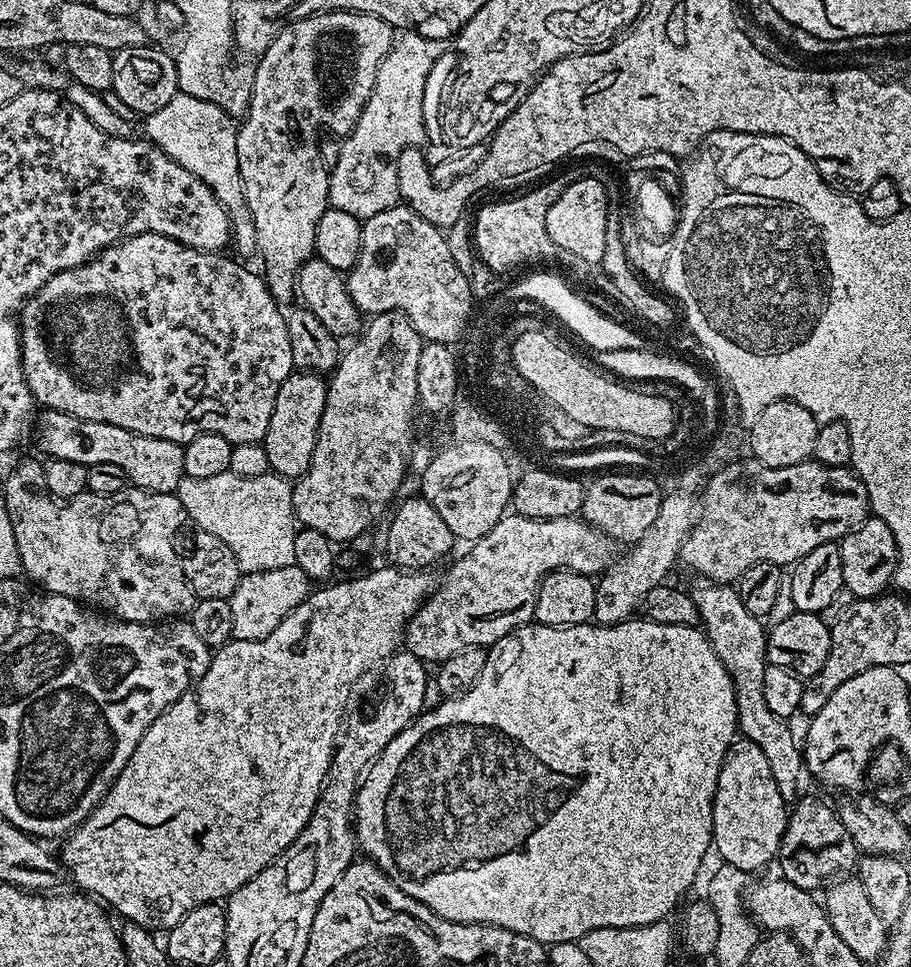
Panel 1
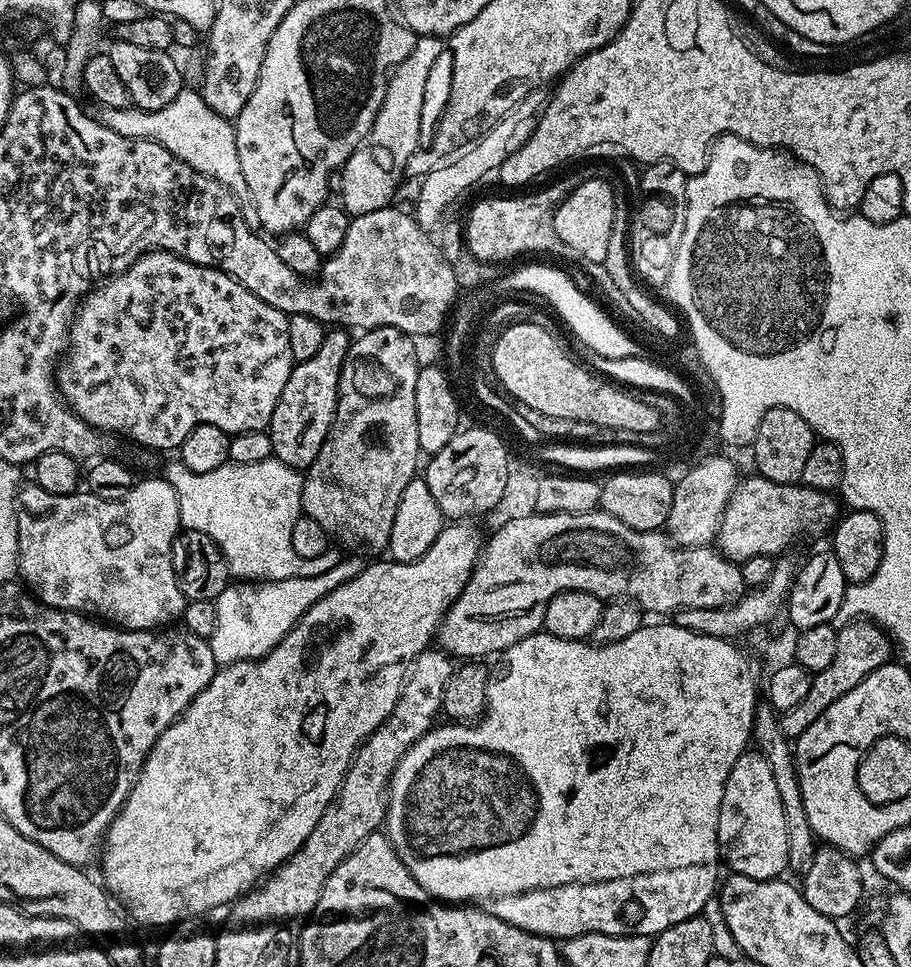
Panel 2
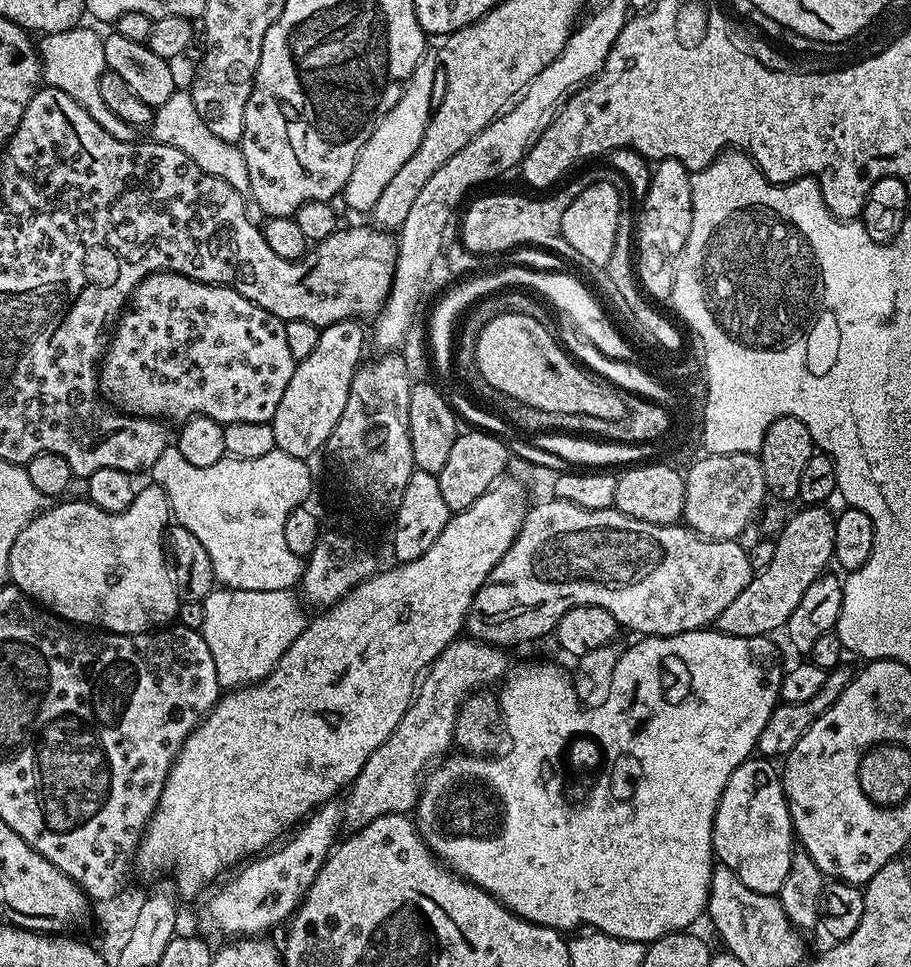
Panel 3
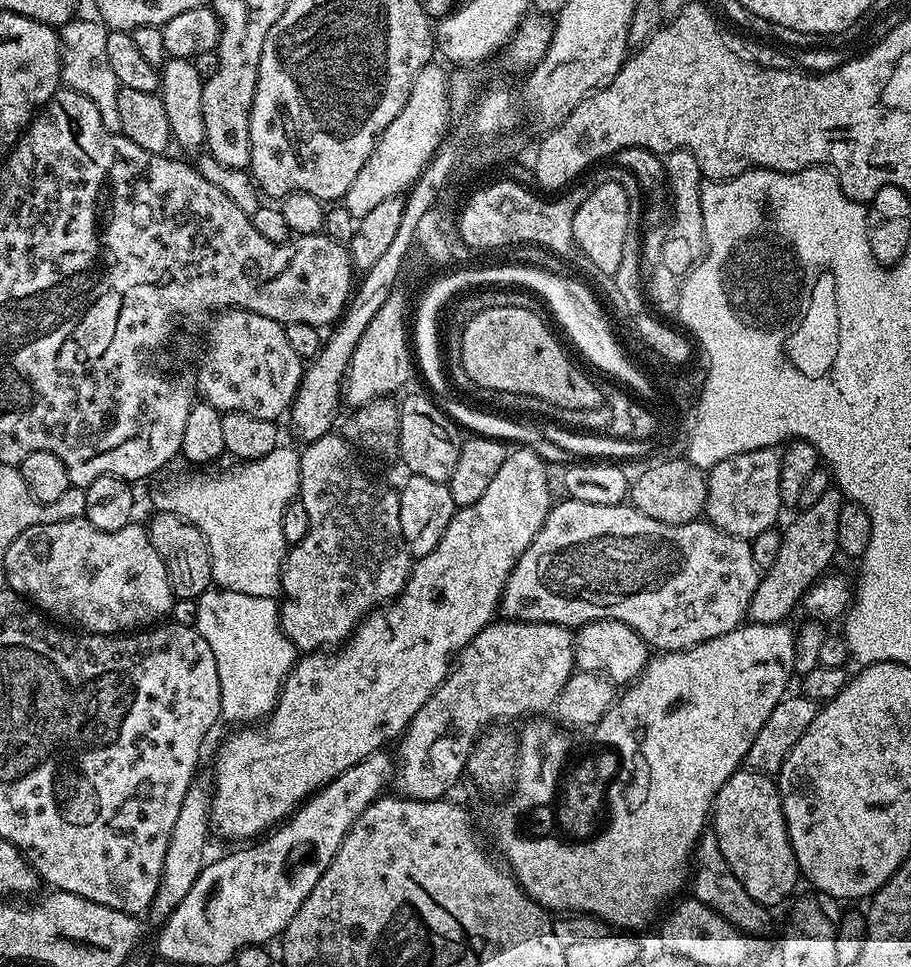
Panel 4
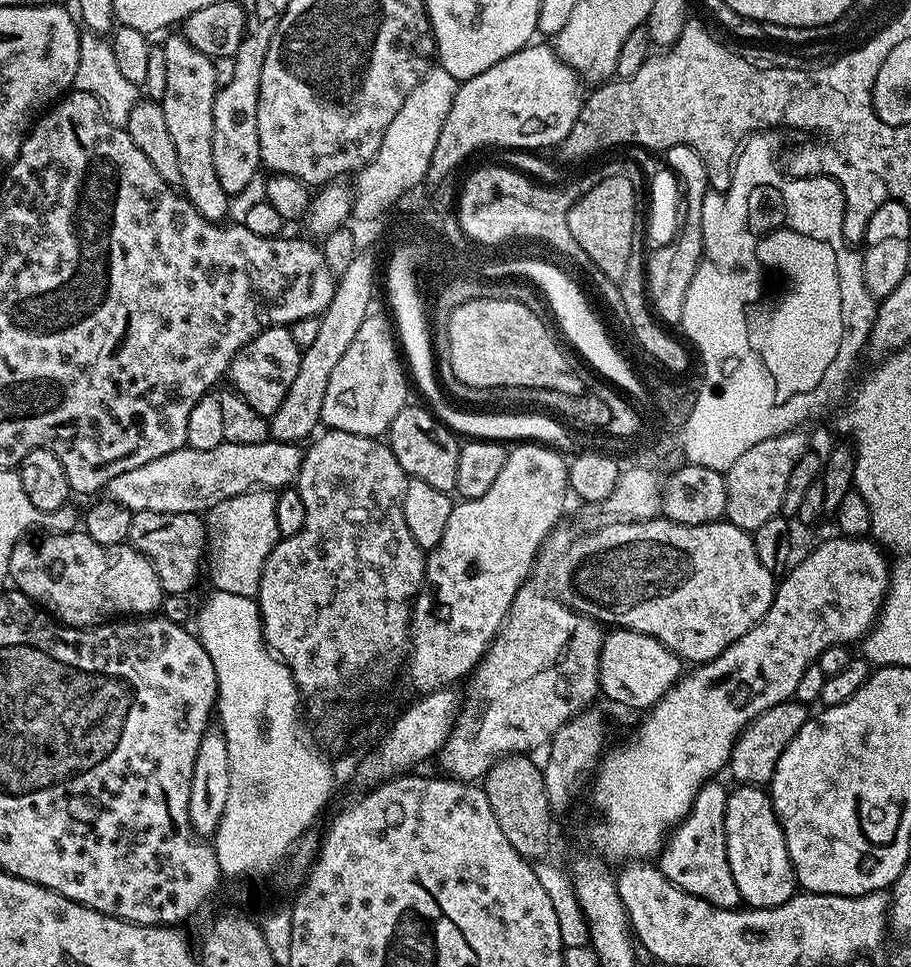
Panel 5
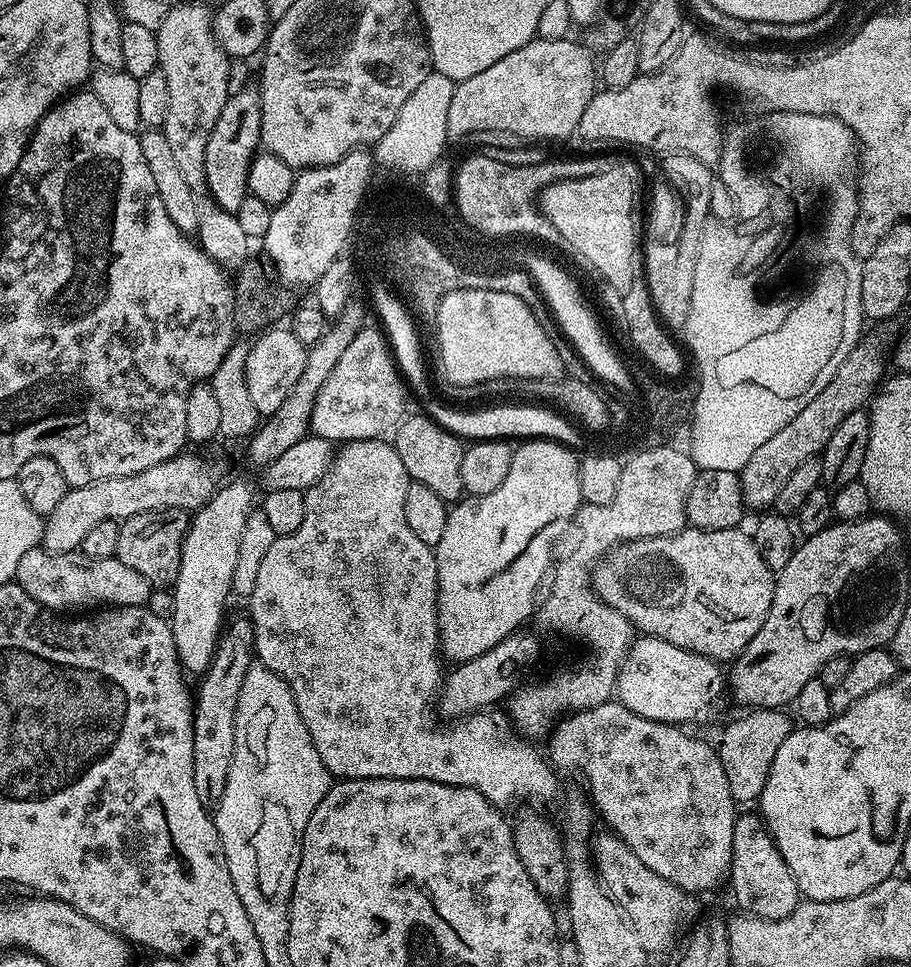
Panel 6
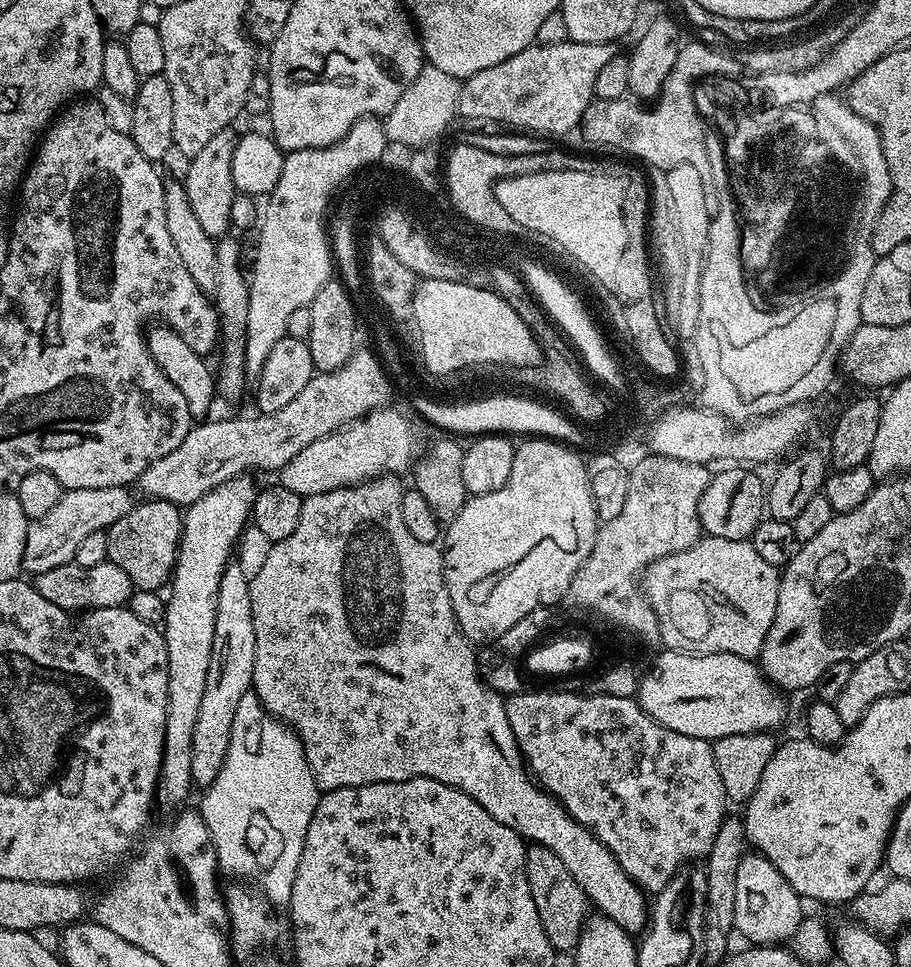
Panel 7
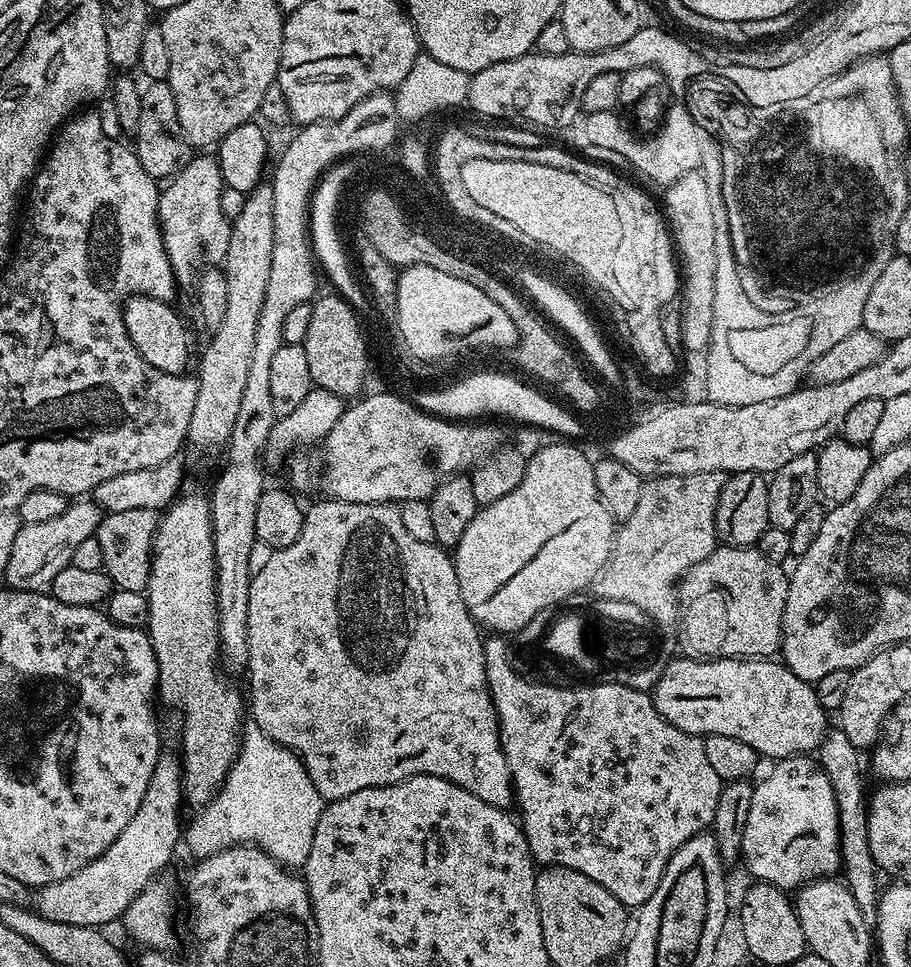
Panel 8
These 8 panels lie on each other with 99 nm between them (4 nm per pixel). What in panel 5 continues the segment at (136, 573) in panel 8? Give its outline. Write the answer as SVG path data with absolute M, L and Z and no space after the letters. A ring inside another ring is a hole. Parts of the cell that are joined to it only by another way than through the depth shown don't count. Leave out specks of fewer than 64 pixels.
M134 512L127 543L154 566L165 593L191 593L200 576L200 563L206 560L206 524L195 512Z

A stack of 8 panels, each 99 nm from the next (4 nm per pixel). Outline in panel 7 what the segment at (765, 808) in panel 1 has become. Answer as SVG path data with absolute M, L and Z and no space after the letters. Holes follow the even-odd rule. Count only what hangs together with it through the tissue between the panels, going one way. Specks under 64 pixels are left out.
M752 850L744 855L738 865L734 893L734 922L735 931L745 936L747 943L752 946L780 946L791 941L792 935L806 918L805 905L802 898L782 878L780 871L759 852Z

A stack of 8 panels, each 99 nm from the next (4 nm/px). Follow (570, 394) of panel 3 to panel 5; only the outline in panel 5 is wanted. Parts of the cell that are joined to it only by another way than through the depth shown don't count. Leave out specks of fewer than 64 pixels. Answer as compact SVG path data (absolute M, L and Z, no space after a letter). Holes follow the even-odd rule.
M478 298L453 310L449 318L451 375L461 380L464 388L536 387L558 390L558 394L581 395L585 391L581 373L572 369L546 325L540 321L541 313L527 309L521 302L500 301L498 298Z

